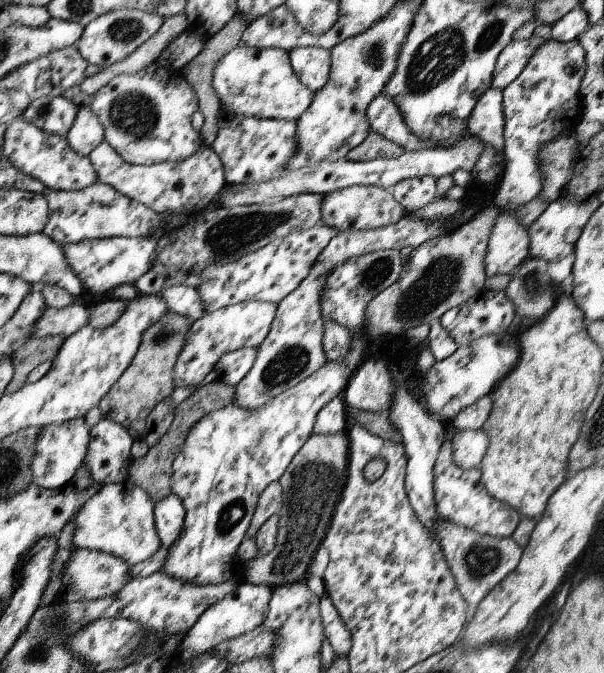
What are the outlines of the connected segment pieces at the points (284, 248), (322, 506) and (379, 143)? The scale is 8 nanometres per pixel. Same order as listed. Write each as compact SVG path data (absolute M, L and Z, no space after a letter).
M321 222L308 230L296 230L279 240L272 240L260 250L250 252L229 264L206 266L200 272L200 286L197 289L204 302L204 315L246 300L280 303L300 286L300 282L308 276L320 252L336 234L338 230L329 228Z
M346 433L312 434L304 446L300 448L298 454L294 456L292 463L278 481L282 486L283 496L276 545L268 554L243 564L240 571L245 582L254 585L266 584L275 589L277 586L296 584L296 582L302 582L310 577L309 566L322 545L328 524L332 520L332 512L336 508L336 502L340 500L345 481L348 480L348 442Z
M369 132L366 140L350 150L347 159L352 161L372 161L380 158L398 158L405 150L398 144L384 138L380 132Z

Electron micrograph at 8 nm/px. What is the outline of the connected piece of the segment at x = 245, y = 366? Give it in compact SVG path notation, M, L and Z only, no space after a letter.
M245 347L235 352L226 352L212 368L217 372L217 380L236 387L250 372L257 358L257 349Z

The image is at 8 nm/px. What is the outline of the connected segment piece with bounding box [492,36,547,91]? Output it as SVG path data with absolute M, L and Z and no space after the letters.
M535 36L520 41L512 39L496 60L496 68L492 74L492 87L504 91L504 88L522 73L530 62L532 54L536 52L536 48L546 41L546 38Z

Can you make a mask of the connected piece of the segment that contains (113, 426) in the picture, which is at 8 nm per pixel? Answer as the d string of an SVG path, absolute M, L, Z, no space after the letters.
M102 417L89 431L90 441L84 466L94 483L127 481L128 468L133 457L131 446L135 440L121 424Z

